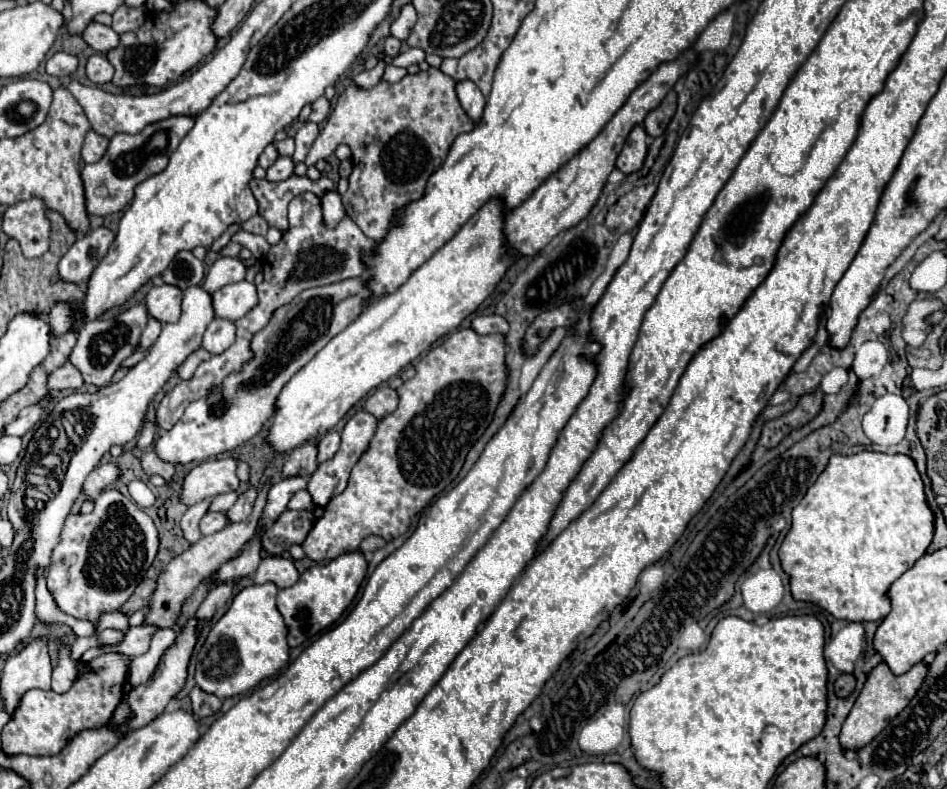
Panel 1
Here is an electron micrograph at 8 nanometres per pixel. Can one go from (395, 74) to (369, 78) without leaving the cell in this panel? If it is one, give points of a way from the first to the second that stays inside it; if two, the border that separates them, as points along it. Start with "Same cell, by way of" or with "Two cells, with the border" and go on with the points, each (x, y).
Two cells, with the border (382, 81), (383, 72), (385, 71), (387, 61)

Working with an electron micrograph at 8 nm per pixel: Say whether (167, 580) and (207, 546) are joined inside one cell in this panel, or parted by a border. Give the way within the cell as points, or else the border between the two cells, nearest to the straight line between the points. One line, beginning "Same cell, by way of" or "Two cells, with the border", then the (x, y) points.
Same cell, by way of (206, 554)

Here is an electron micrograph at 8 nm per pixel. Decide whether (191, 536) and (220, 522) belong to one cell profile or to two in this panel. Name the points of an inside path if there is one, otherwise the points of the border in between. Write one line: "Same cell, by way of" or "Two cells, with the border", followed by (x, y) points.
Two cells, with the border (202, 536), (201, 531), (199, 530), (199, 522), (201, 521), (201, 518), (203, 518), (203, 516), (206, 513), (208, 513), (208, 511)

